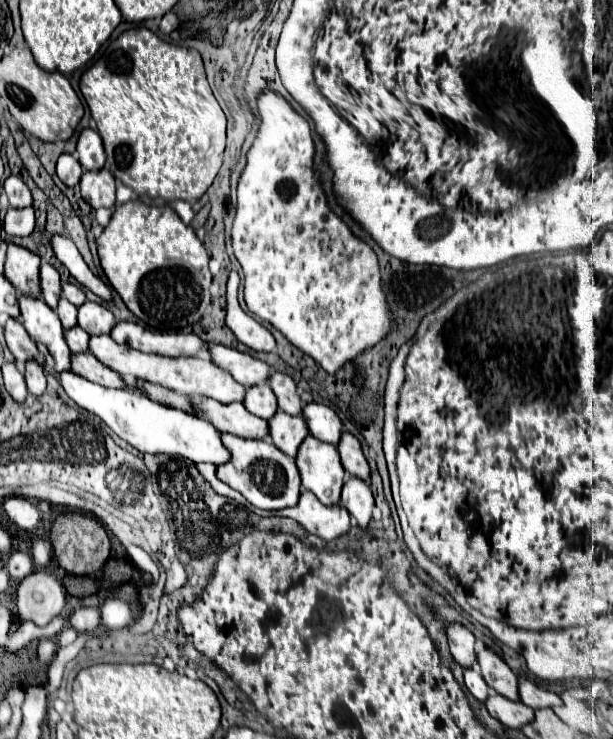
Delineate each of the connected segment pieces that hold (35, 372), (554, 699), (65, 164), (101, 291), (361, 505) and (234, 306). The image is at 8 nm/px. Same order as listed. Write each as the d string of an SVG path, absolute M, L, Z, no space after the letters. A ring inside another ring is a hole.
M35 361L27 363L25 369L25 381L27 381L27 391L35 397L41 397L45 393L45 371L39 367Z
M521 679L519 681L519 699L521 703L525 703L527 707L531 709L543 709L543 707L555 707L561 699L551 693L551 691L545 691L541 687L537 687L535 683L527 681L527 679Z
M63 153L57 161L57 177L67 185L67 187L73 187L79 183L81 179L81 173L83 173L83 167L81 163L69 155L69 153Z
M53 237L53 249L55 249L55 255L59 257L59 261L69 269L69 273L85 287L89 287L95 295L111 301L111 291L109 287L91 273L91 269L87 267L87 263L83 261L81 253L77 251L77 247L71 243L69 237Z
M349 477L341 491L341 505L351 513L351 517L357 519L359 527L367 527L371 519L373 509L373 495L369 485L359 477Z
M233 269L229 273L229 279L227 279L227 317L225 317L227 327L249 349L253 349L253 351L273 351L275 349L273 335L239 307L237 289L239 289L239 277L237 277L237 271Z

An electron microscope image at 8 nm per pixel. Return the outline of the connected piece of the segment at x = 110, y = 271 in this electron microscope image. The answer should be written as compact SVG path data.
M137 195L133 201L127 201L127 203L123 203L123 205L117 205L117 207L115 207L109 225L107 225L107 227L103 229L103 233L97 237L97 255L99 255L103 273L107 275L111 287L119 293L119 297L123 299L123 303L127 305L127 309L129 309L137 319L141 319L147 327L157 329L157 331L179 331L179 329L183 329L183 327L187 327L187 325L199 321L201 315L203 315L203 311L205 311L205 307L211 303L211 295L209 295L211 273L209 273L209 267L207 267L209 255L207 255L203 243L197 239L193 227L191 227L191 225L185 225L185 223L179 219L179 215L177 215L169 205L147 205L147 203L143 203L141 199L136 199L141 196L143 195Z

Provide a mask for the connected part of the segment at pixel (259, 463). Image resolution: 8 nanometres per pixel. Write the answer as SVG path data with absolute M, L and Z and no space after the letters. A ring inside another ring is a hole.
M223 433L221 441L223 441L225 449L231 453L231 457L227 463L217 465L215 475L219 481L223 481L231 489L239 491L249 503L253 503L259 509L279 511L279 509L297 505L301 479L297 475L293 457L279 451L269 439L243 439L237 435Z

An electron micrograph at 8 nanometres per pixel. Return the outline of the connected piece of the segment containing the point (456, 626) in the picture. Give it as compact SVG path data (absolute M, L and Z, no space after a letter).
M453 621L453 623L445 625L445 635L447 635L449 647L451 647L451 655L455 657L455 661L461 667L475 665L477 657L475 657L475 649L473 649L473 643L475 643L473 633L465 625Z

